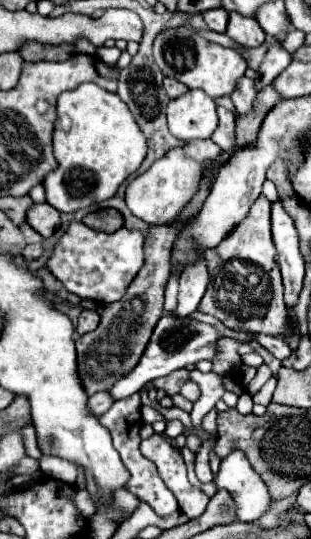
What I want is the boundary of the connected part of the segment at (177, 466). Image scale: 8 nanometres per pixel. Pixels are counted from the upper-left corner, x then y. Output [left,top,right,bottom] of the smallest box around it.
[141,434,193,510]

